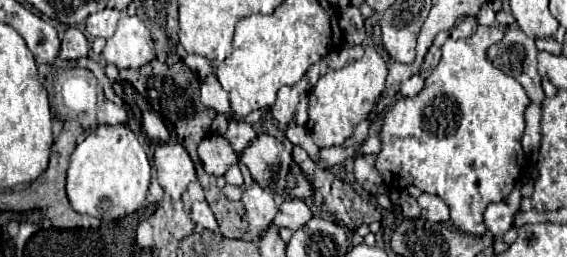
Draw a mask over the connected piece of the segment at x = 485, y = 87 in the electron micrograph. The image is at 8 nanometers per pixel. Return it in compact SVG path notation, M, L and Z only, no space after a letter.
M480 25L478 31L464 41L448 39L442 45L438 67L426 77L424 89L416 97L396 99L392 109L386 109L380 129L382 149L376 155L376 171L386 187L404 191L414 185L424 193L440 197L450 207L450 221L454 227L470 235L482 235L486 231L482 221L486 205L502 201L514 189L522 173L518 157L522 155L520 139L524 133L524 109L530 99L514 77L496 69L486 57L488 47L498 43L502 37L504 29Z

